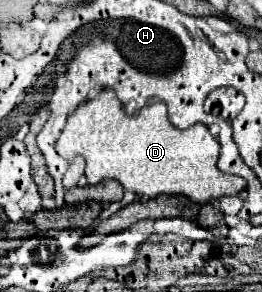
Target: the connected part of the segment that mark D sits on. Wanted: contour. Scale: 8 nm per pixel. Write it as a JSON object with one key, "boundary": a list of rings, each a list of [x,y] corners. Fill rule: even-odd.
{"boundary":[[[102,89],[94,99],[88,99],[76,107],[68,115],[68,121],[62,129],[60,139],[56,141],[56,151],[66,159],[72,161],[76,155],[86,157],[86,179],[90,185],[96,185],[102,179],[116,179],[124,185],[126,191],[156,197],[160,193],[180,193],[186,195],[194,203],[208,203],[210,199],[218,199],[222,195],[238,195],[246,185],[242,177],[222,173],[216,167],[220,145],[212,137],[206,125],[196,123],[190,129],[176,129],[166,117],[166,105],[162,101],[154,101],[140,109],[134,115],[124,113],[124,105],[118,101],[112,89]]]}

